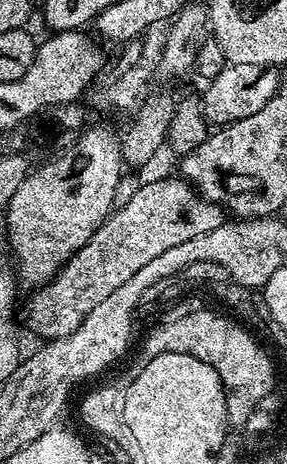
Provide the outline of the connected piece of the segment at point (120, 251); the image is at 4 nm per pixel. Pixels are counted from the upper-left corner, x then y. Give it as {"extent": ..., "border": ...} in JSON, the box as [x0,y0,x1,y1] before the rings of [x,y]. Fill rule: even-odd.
{"extent":[23,176,223,342],"border":[[[174,176],[160,181],[144,180],[133,199],[125,207],[112,211],[101,227],[93,231],[89,243],[78,249],[50,281],[32,292],[35,294],[23,309],[29,332],[36,333],[44,342],[67,337],[80,327],[97,303],[104,302],[156,255],[223,225],[223,206],[200,197],[190,181]]]}

